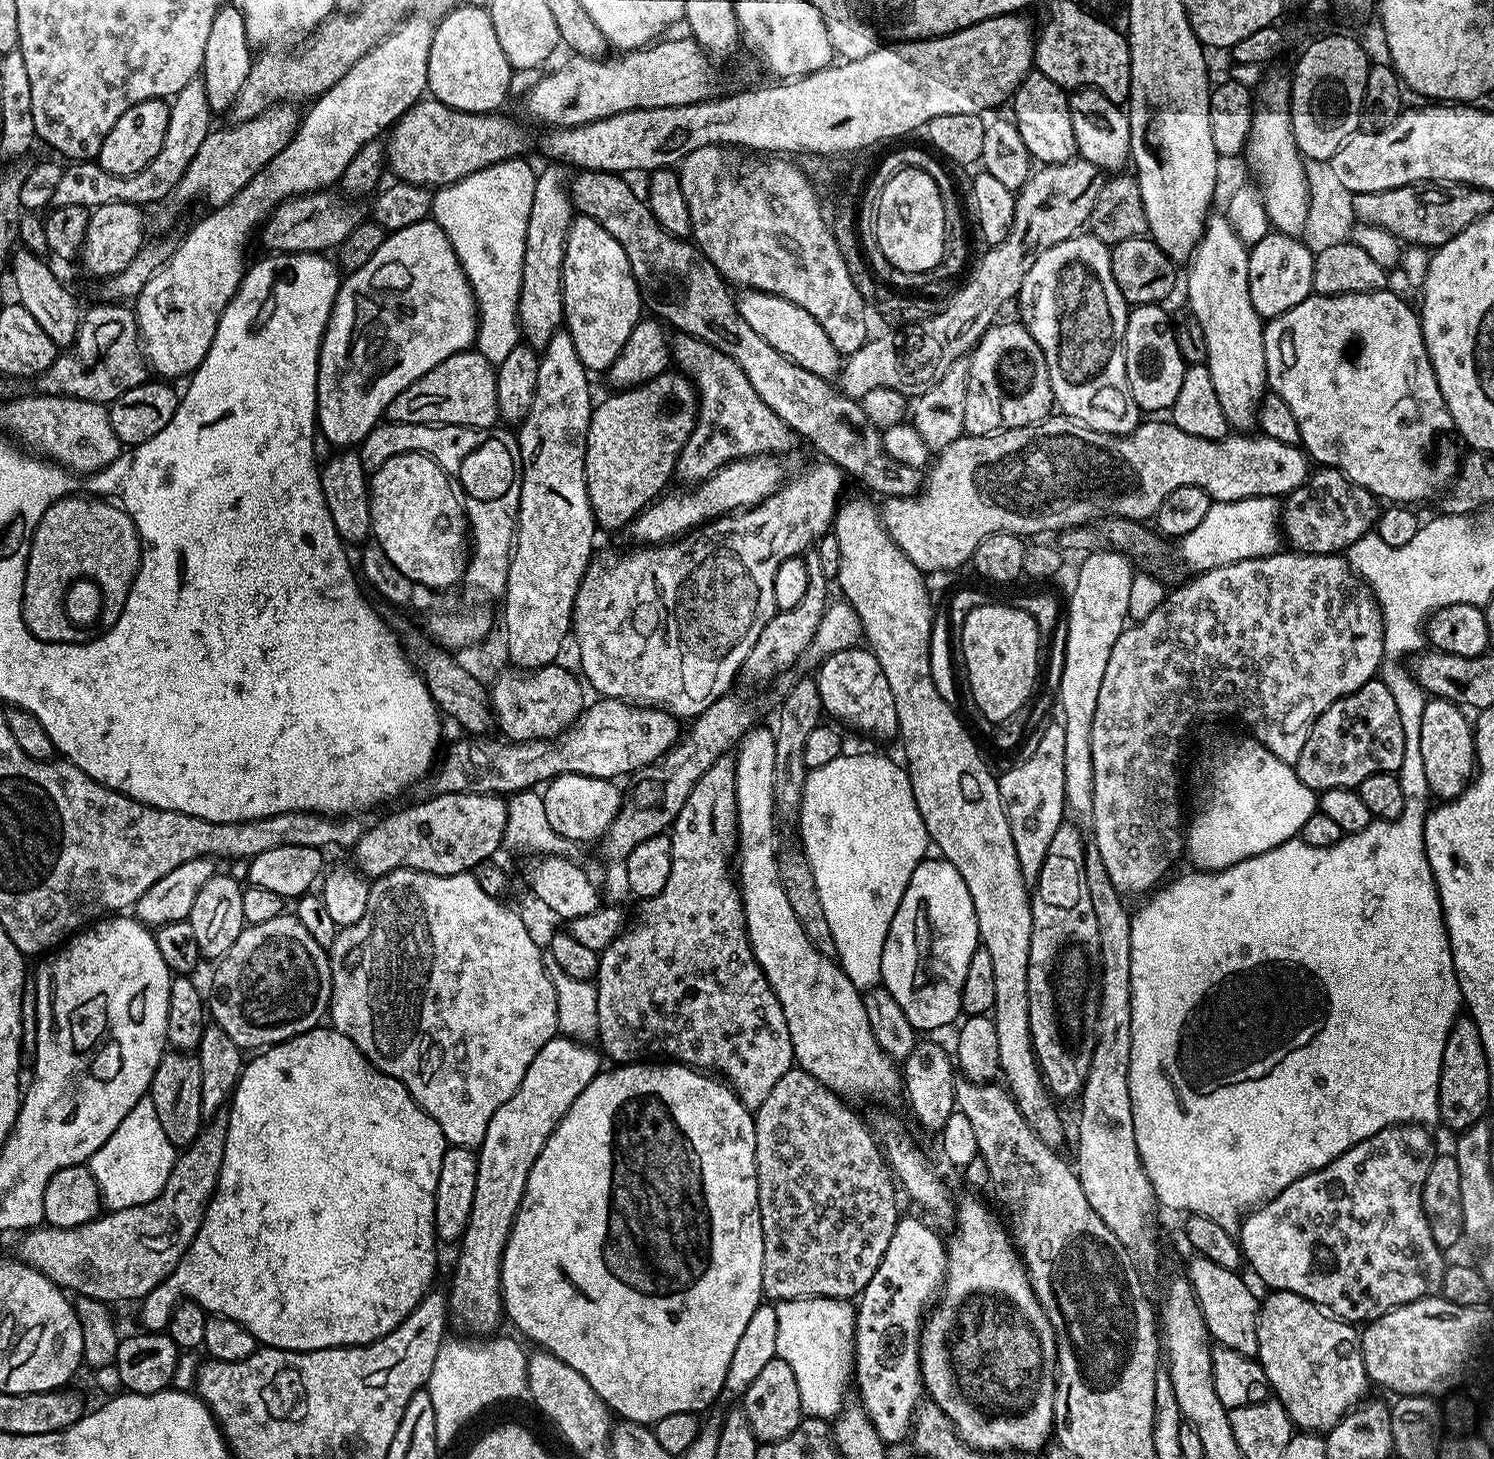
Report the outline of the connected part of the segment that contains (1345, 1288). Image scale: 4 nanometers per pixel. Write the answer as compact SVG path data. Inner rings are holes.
M1393 1124L1390 1128L1383 1128L1378 1134L1358 1142L1350 1150L1346 1150L1338 1158L1334 1158L1324 1168L1298 1177L1293 1184L1286 1186L1282 1194L1278 1194L1269 1204L1261 1204L1259 1208L1253 1208L1239 1221L1238 1237L1240 1236L1240 1248L1248 1259L1250 1267L1256 1271L1256 1276L1264 1284L1269 1284L1269 1289L1277 1292L1293 1292L1302 1298L1306 1298L1317 1308L1331 1314L1335 1319L1345 1322L1367 1322L1377 1320L1383 1312L1389 1312L1403 1304L1409 1304L1415 1300L1429 1295L1434 1277L1441 1271L1440 1256L1442 1249L1436 1245L1430 1228L1424 1218L1424 1211L1420 1206L1422 1186L1426 1182L1426 1174L1430 1170L1434 1159L1432 1152L1432 1140L1428 1137L1429 1129L1423 1124Z

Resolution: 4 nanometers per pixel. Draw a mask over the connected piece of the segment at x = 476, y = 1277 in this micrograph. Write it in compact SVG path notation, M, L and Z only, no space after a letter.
M557 1034L534 1054L534 1062L530 1062L530 1070L526 1070L526 1078L494 1110L494 1118L490 1118L490 1126L486 1126L486 1138L482 1138L476 1152L478 1162L478 1182L474 1182L474 1206L470 1210L470 1218L463 1236L458 1241L460 1253L456 1256L456 1269L452 1272L452 1289L447 1289L448 1310L453 1321L468 1324L469 1333L492 1334L497 1331L496 1323L502 1320L502 1297L500 1294L500 1267L504 1257L504 1243L512 1232L514 1218L518 1214L518 1206L522 1202L522 1194L526 1190L526 1178L530 1178L530 1170L534 1170L534 1162L538 1162L538 1154L542 1154L542 1146L554 1134L558 1122L574 1106L578 1094L590 1086L590 1082L602 1071L602 1056L595 1047L587 1043Z

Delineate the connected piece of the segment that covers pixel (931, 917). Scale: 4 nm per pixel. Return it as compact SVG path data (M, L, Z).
M925 858L914 870L914 874L910 874L906 894L902 894L900 905L894 914L894 922L890 922L886 946L882 950L880 971L883 987L888 989L894 1002L902 1006L902 1014L906 1014L906 1018L910 1018L910 1022L921 1033L944 1028L955 1016L961 1015L962 982L966 982L970 958L980 944L974 902L970 898L970 890L966 890L966 882L962 882L962 874L954 870L950 861L943 858L932 859Z

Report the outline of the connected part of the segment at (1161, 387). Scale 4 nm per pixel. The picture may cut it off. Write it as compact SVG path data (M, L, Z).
M1138 304L1129 311L1126 322L1126 378L1134 402L1144 414L1167 413L1178 398L1178 390L1182 390L1186 363L1175 338L1173 317L1166 309L1159 304Z

